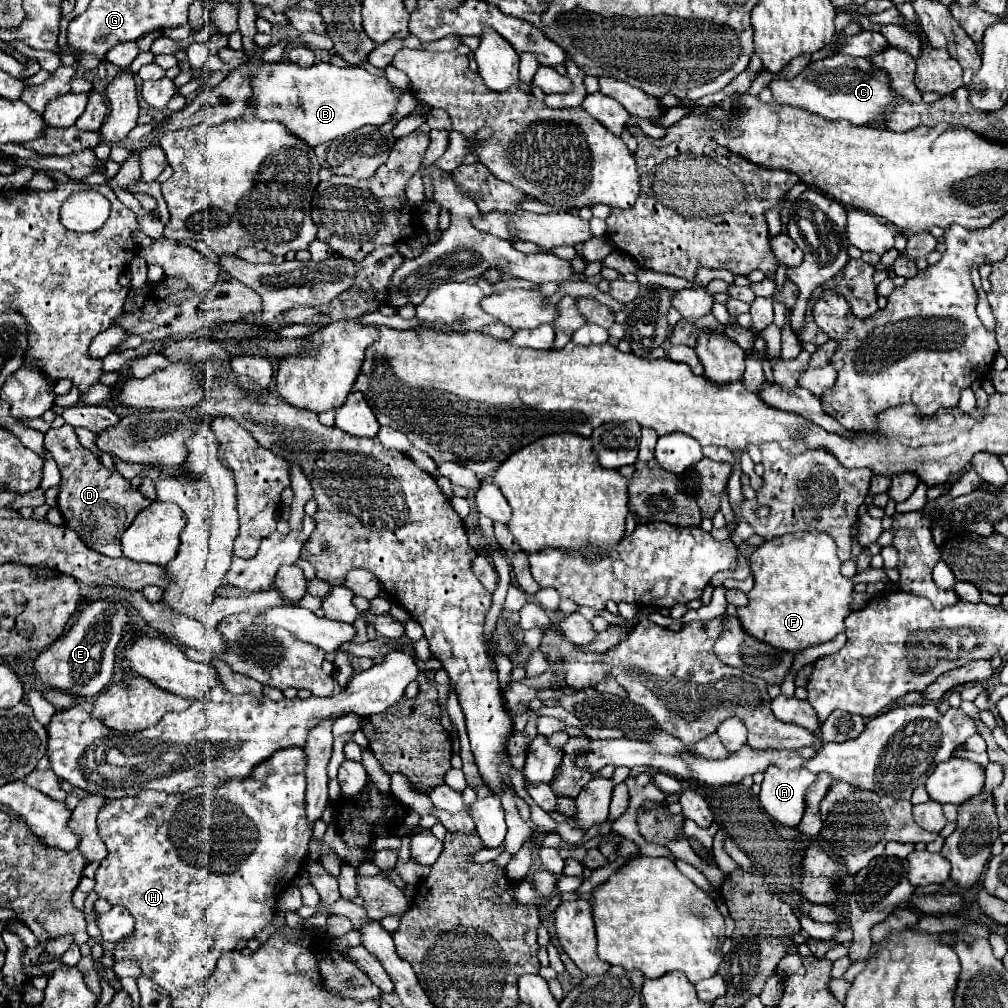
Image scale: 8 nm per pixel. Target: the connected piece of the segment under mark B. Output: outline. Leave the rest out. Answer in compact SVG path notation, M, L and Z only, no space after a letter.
M287 58L263 64L257 74L251 76L251 88L253 94L249 98L249 106L255 108L255 118L283 124L307 146L335 140L365 124L385 124L399 104L399 98L393 94L385 76L369 74L361 66L341 68L327 62L319 62L309 68L299 68Z

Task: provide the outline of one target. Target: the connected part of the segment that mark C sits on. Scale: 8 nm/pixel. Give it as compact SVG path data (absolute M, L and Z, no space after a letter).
M827 56L819 62L809 62L795 78L773 78L769 90L777 104L799 106L825 120L849 120L857 126L881 124L883 116L897 102L897 96L887 84L887 76L879 72L867 58L853 56Z

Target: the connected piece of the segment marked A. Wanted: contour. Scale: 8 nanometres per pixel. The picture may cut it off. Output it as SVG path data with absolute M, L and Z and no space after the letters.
M769 766L761 784L759 802L763 810L781 826L795 828L805 812L805 790L817 780L809 770L777 770Z

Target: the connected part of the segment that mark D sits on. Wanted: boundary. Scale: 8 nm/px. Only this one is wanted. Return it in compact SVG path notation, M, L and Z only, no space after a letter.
M63 424L61 428L51 428L45 434L45 448L51 452L61 472L57 506L67 526L73 528L91 550L109 558L121 556L121 534L151 502L139 490L133 490L129 482L115 470L105 468L95 454L83 448L75 436L73 426Z

